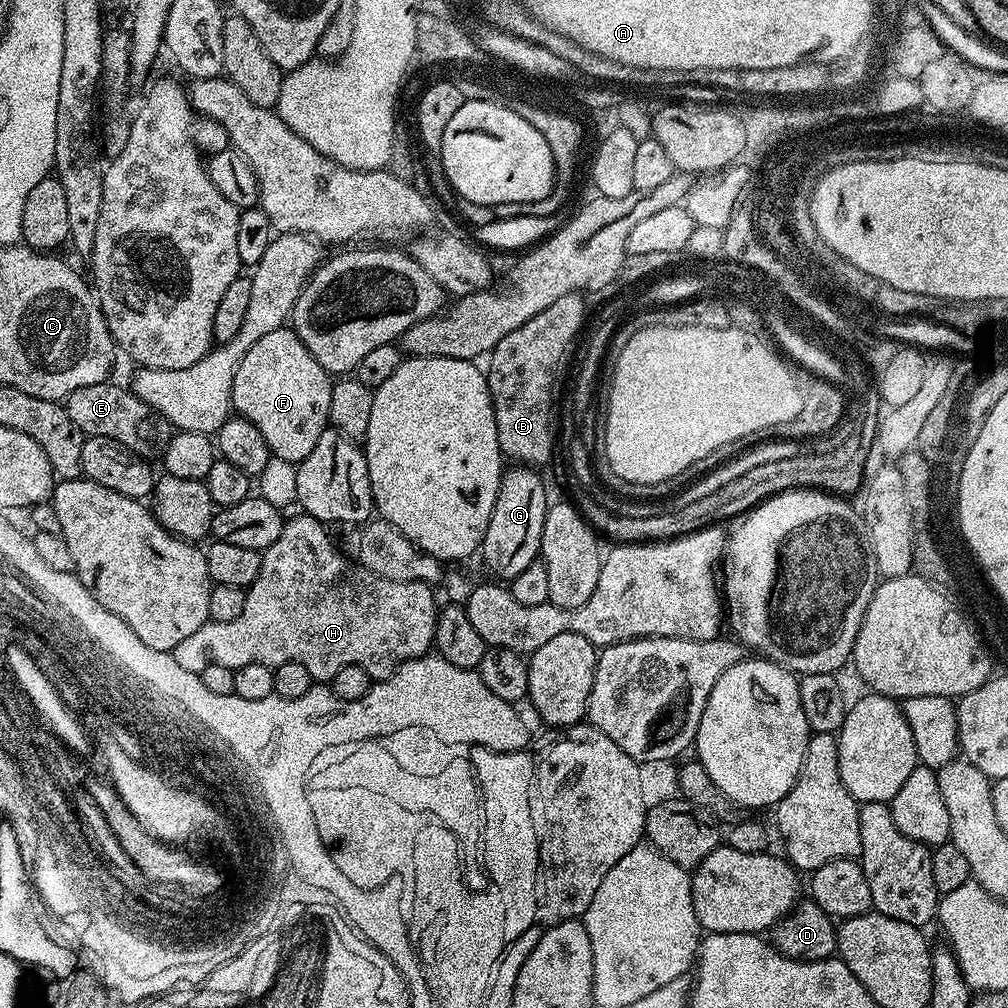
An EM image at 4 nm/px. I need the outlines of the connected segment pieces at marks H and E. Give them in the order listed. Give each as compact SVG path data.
M299 514L293 518L285 519L282 534L278 534L278 538L269 548L265 548L260 557L260 573L258 578L254 578L254 582L244 593L244 605L242 606L242 614L238 614L238 618L234 618L234 622L218 622L203 624L198 630L194 630L194 634L190 634L190 638L178 642L178 646L174 649L172 657L174 662L178 662L178 666L183 666L185 670L190 670L199 674L202 670L206 670L206 666L217 664L218 666L226 666L233 670L242 666L250 666L251 664L261 664L267 668L277 668L282 666L282 662L302 662L302 666L306 666L306 670L310 670L313 681L331 682L334 674L338 674L338 670L342 670L342 666L350 666L357 664L362 666L362 670L366 670L366 674L370 674L373 681L383 682L408 660L417 660L420 656L429 655L433 651L434 641L436 639L436 614L438 611L438 603L436 604L436 596L433 585L425 584L422 581L390 581L382 576L376 576L370 570L353 565L338 549L332 545L332 540L328 537L329 529L325 527L321 521L315 520L313 516L307 514Z
M113 382L82 386L66 397L66 407L74 426L82 430L85 437L101 436L117 440L122 447L136 456L145 458L159 457L166 443L165 421L142 398L138 398L127 387L119 388Z

